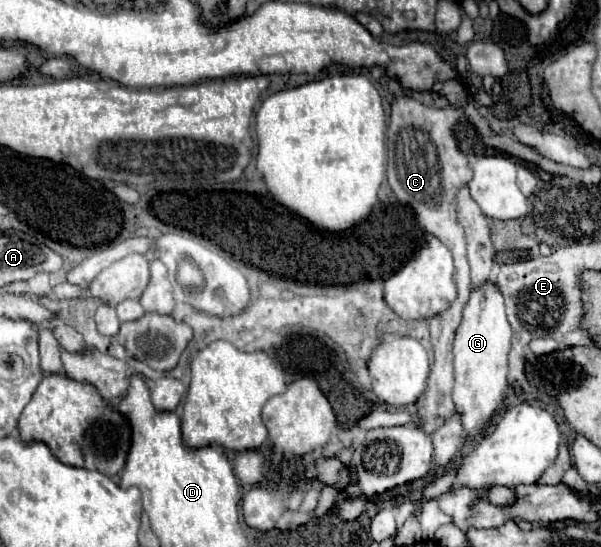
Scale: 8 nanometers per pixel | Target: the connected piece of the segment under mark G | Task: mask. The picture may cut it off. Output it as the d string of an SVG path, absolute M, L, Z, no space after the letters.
M493 281L471 289L471 297L463 307L463 319L455 331L453 365L455 365L455 409L461 413L463 429L475 437L489 425L495 411L503 405L507 393L507 357L511 349L511 325L505 317L503 295Z

